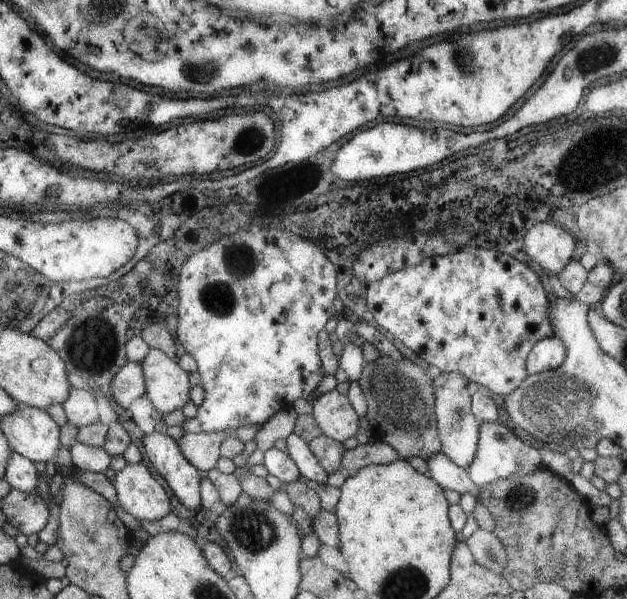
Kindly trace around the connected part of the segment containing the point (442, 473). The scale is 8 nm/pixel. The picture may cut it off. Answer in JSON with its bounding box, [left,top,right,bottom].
[424,452,479,498]

